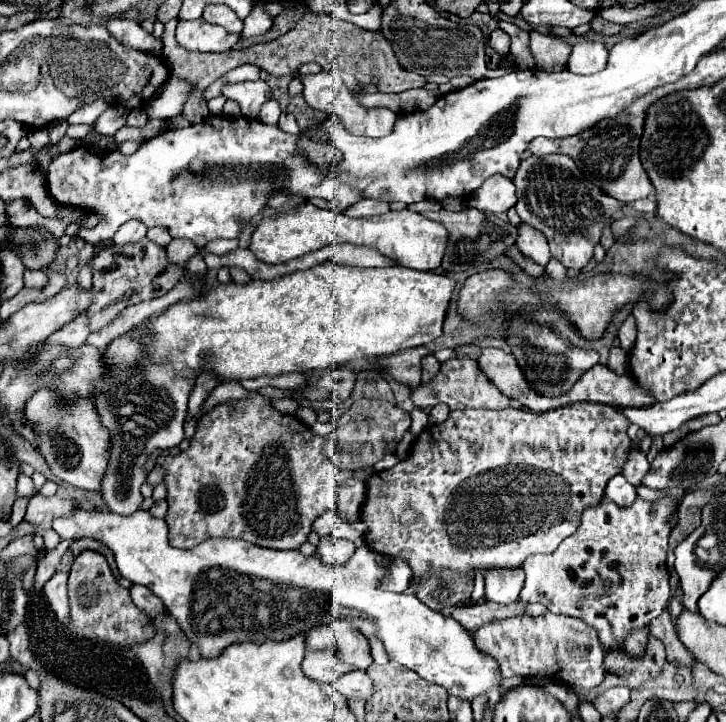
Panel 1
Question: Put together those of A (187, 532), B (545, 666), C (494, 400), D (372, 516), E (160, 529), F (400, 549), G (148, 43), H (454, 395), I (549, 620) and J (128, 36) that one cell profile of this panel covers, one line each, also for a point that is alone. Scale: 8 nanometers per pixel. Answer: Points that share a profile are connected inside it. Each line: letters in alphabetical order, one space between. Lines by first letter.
A
B I
C H
D F
E
G J

